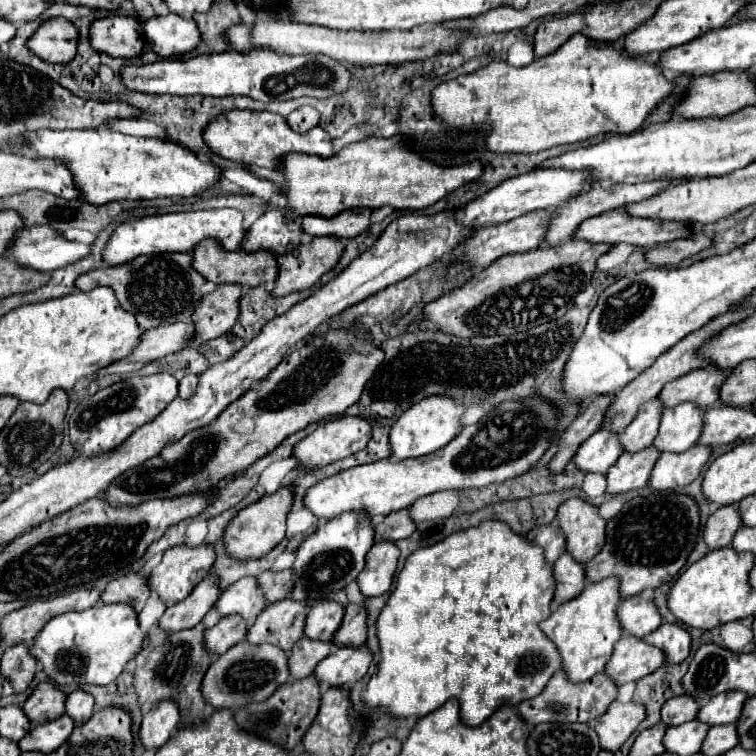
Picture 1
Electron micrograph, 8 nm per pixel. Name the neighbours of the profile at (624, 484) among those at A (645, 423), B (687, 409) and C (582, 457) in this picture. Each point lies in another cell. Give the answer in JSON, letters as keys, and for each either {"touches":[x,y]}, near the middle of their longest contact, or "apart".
{"A":{"touches":[637,450]},"B":{"touches":[655,449]},"C":{"touches":[614,463]}}

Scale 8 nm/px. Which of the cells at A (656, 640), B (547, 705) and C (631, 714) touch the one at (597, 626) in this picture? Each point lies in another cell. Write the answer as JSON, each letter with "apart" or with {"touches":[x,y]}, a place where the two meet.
{"A":"apart","B":{"touches":[578,682]},"C":"apart"}

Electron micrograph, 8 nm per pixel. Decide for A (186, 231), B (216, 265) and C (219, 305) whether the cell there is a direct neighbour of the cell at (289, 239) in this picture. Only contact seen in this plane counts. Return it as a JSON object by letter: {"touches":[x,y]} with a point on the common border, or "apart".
{"A":{"touches":[244,239]},"B":{"touches":[260,249]},"C":"apart"}

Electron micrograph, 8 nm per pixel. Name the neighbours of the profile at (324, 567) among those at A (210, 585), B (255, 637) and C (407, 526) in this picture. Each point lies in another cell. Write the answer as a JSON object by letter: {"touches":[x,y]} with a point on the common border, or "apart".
{"A":"apart","B":{"touches":[297,600]},"C":{"touches":[373,529]}}

